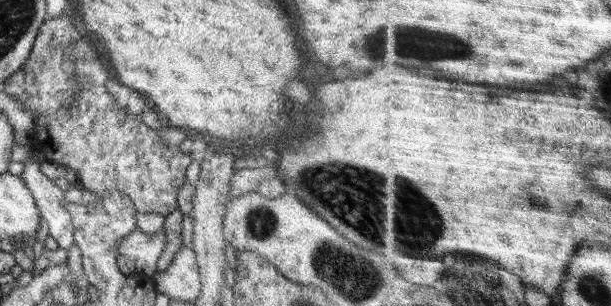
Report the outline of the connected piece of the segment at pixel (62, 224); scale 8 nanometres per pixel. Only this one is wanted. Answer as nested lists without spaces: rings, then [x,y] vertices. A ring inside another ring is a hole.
[[[25,161],[22,179],[30,188],[40,216],[47,222],[48,234],[57,241],[58,248],[69,249],[74,244],[74,228],[70,214],[64,208],[63,191],[47,178],[37,162]]]

